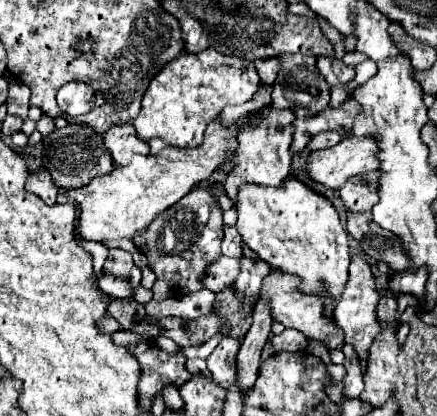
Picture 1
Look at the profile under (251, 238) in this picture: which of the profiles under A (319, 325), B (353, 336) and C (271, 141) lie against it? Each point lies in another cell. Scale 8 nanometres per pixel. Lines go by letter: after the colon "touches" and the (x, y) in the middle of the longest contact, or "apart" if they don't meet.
A: touches (305, 292)
B: touches (343, 288)
C: touches (259, 184)

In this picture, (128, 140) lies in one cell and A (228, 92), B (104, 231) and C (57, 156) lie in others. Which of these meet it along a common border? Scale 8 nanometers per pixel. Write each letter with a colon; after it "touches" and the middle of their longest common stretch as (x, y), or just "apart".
A: touches (136, 134)
B: touches (131, 159)
C: touches (108, 150)

